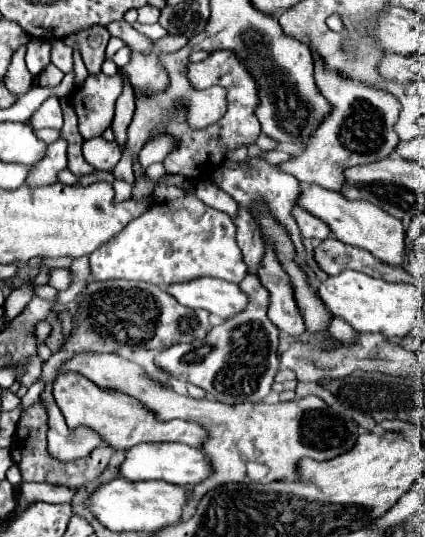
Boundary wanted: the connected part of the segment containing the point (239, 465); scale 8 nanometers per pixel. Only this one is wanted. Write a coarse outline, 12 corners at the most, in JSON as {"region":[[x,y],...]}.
{"region":[[114,353],[62,365],[160,421],[206,429],[218,485],[298,481],[360,431],[324,399],[226,405],[178,395]]}

